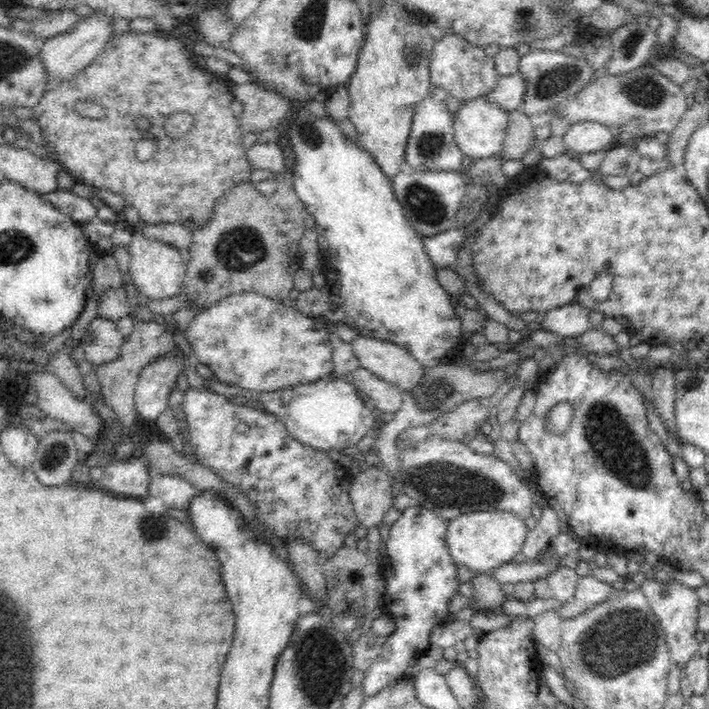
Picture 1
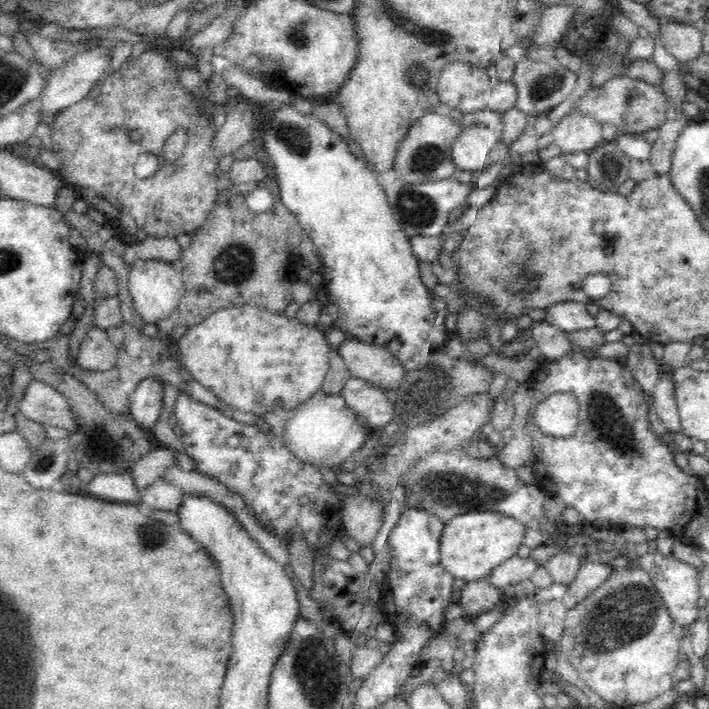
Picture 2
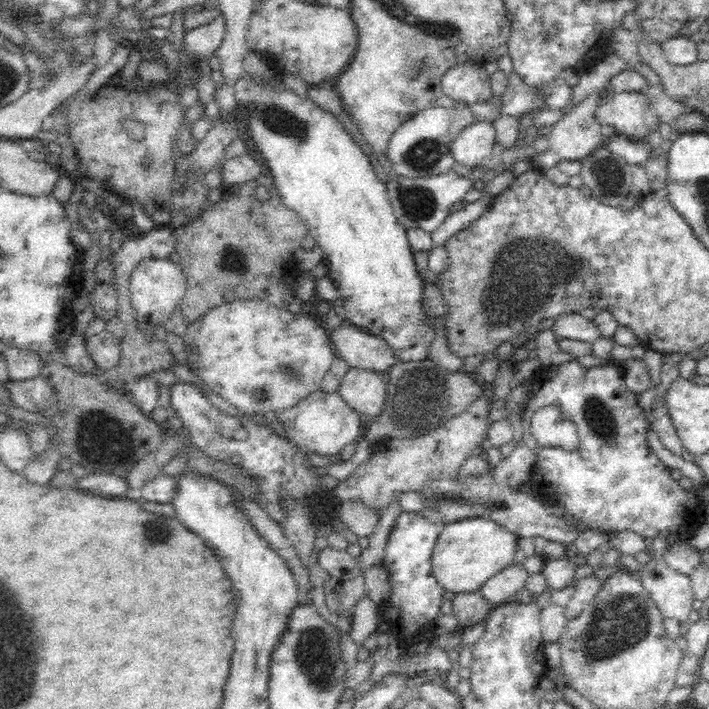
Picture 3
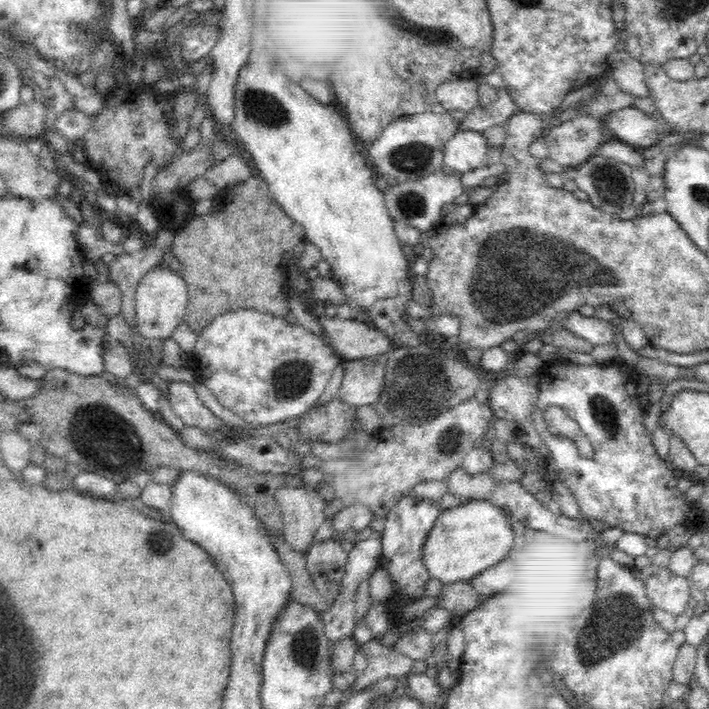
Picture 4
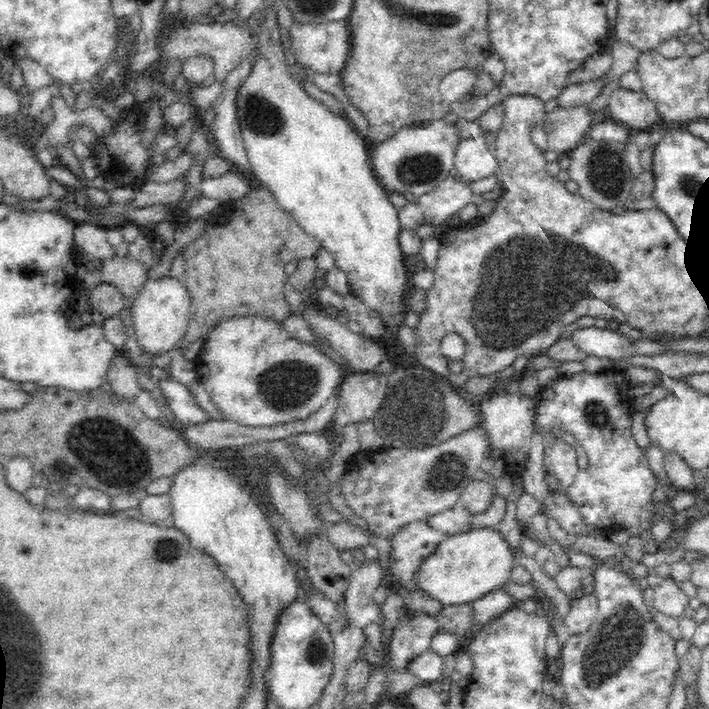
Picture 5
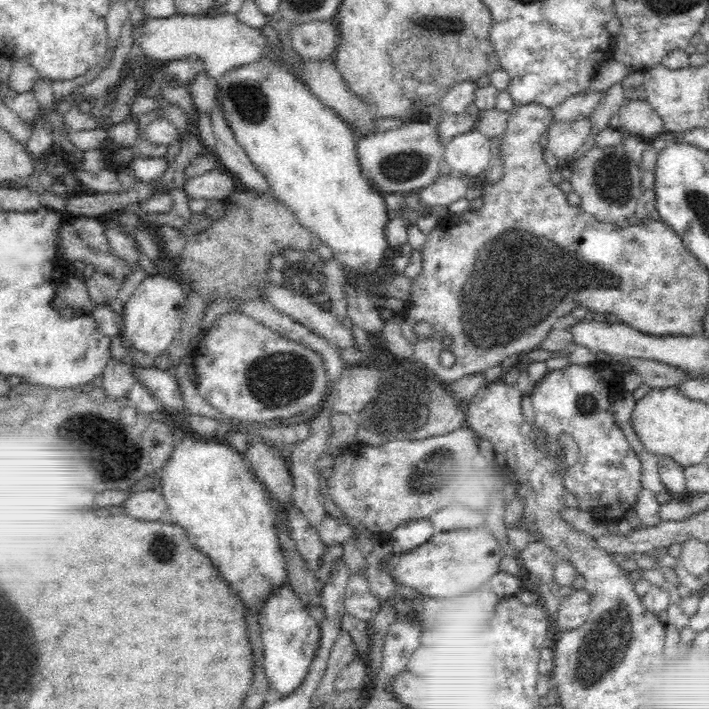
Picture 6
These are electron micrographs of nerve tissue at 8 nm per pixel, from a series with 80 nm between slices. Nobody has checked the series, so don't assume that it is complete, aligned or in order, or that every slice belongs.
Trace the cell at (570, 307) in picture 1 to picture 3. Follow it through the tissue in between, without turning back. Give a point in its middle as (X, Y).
(572, 326)

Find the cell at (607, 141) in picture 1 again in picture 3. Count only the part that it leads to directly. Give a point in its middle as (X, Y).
(576, 136)

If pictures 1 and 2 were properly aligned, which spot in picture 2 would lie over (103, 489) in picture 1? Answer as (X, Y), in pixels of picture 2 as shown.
(97, 490)

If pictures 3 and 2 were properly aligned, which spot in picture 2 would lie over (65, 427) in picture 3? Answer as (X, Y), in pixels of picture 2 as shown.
(63, 435)

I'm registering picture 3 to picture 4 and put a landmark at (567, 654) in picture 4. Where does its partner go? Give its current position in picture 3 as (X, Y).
(570, 660)

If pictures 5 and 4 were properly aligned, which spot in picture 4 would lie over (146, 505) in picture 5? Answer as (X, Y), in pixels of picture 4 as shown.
(142, 499)

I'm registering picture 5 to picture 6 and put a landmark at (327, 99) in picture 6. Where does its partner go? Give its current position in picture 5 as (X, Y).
(333, 106)

